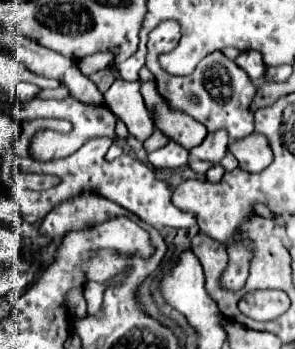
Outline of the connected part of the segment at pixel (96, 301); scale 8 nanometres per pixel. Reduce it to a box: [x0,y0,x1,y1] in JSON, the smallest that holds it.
[85,281,105,315]

